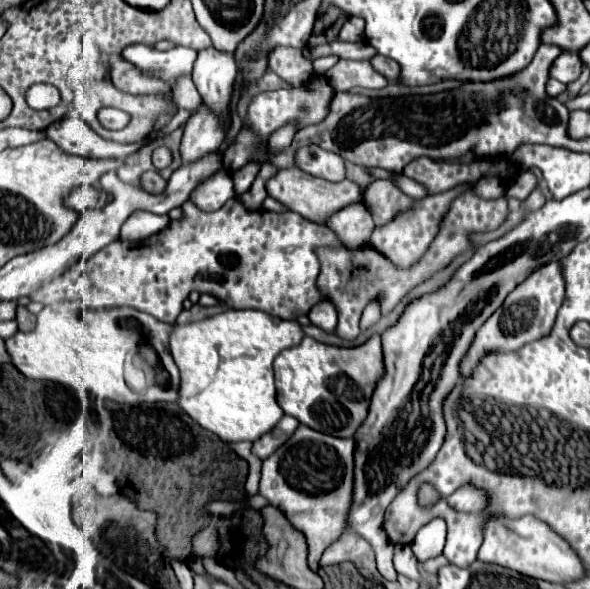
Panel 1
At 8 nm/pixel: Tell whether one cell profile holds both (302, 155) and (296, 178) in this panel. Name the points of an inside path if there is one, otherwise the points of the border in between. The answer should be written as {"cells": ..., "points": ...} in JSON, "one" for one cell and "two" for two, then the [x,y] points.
{"cells":"two","points":[[295,166],[299,167],[300,169],[302,169],[302,171],[305,171],[310,175],[321,177],[326,181],[342,182],[346,179]]}

